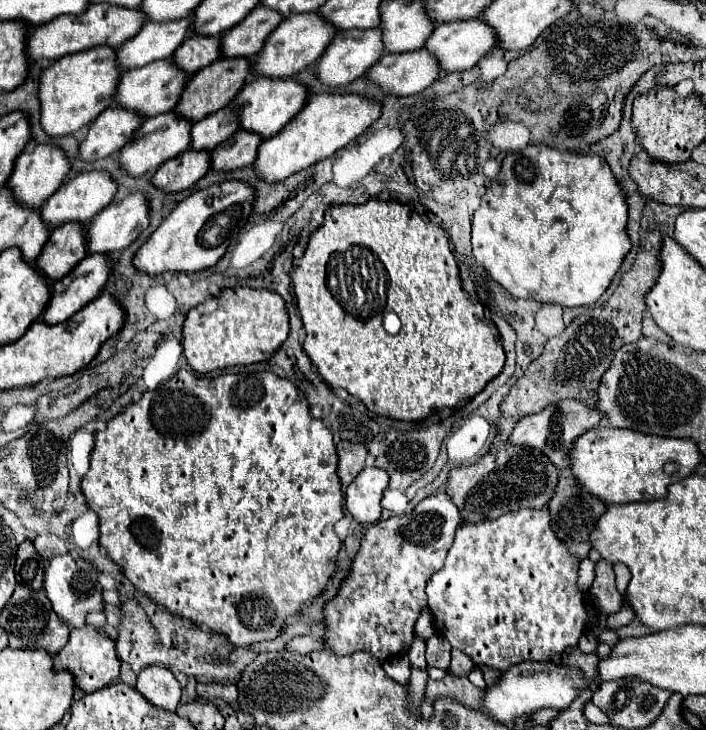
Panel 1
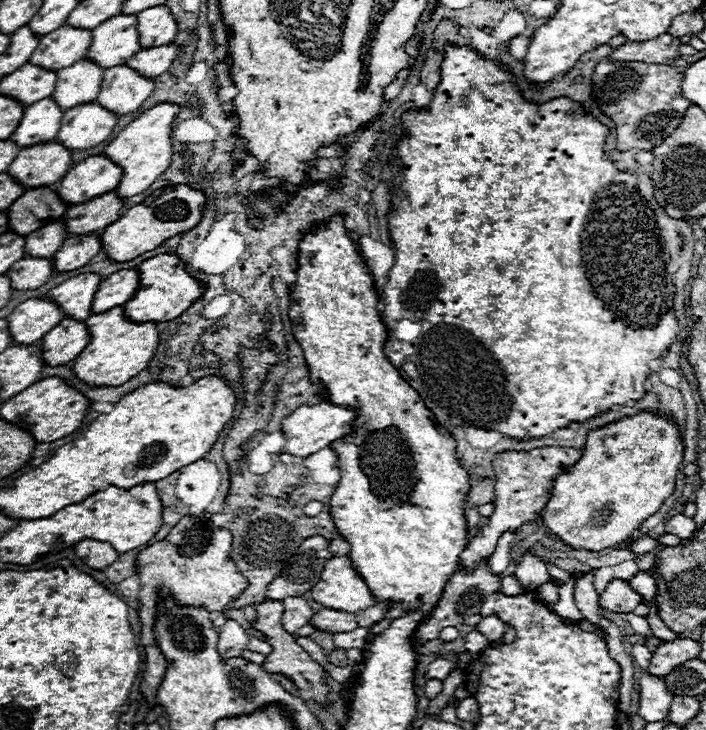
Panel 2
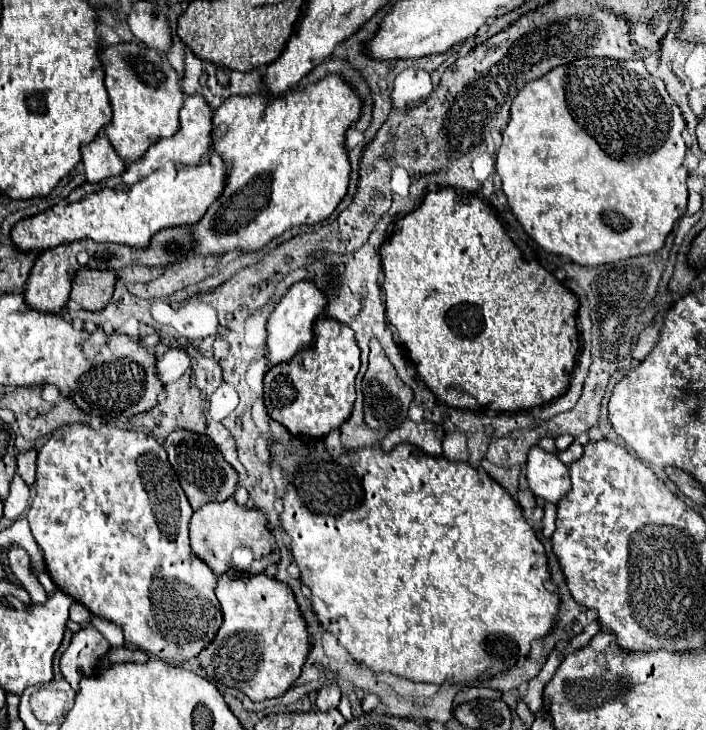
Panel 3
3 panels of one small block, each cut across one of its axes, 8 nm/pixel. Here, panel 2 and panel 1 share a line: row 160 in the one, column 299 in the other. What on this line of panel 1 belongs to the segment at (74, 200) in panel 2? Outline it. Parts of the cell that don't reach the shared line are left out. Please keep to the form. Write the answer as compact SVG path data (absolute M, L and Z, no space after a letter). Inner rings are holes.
M256 76L252 82L248 82L242 92L236 96L238 114L240 114L240 128L258 132L262 138L270 138L272 134L278 134L284 124L288 124L308 102L308 88L294 78L268 78L268 76Z

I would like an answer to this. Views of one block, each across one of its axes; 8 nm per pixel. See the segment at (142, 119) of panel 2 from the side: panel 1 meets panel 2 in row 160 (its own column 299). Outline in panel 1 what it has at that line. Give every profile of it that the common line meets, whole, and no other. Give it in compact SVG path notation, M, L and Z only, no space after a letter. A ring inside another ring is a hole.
M316 94L308 100L306 108L286 124L276 136L264 140L254 160L256 172L268 182L280 182L290 174L304 170L324 158L330 158L336 150L364 134L382 114L382 104L360 94Z

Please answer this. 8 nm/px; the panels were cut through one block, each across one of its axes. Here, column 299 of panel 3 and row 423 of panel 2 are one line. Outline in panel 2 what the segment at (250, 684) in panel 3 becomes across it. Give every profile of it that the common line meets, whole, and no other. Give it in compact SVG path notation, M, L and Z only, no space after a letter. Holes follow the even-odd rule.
M640 410L634 416L622 416L620 420L590 430L586 436L582 458L568 472L554 478L552 496L542 510L542 520L552 530L552 534L560 536L574 548L604 550L610 546L618 546L634 530L638 530L648 516L656 514L664 500L674 492L682 458L684 442L676 422L648 410Z

